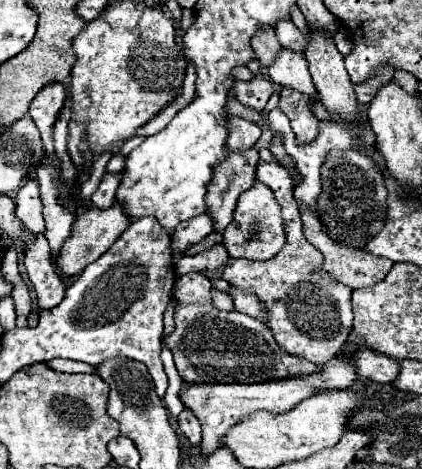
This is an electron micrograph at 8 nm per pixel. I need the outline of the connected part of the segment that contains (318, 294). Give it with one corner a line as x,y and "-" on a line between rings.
258,162
256,178
266,184
280,208
284,218
284,232
286,244
284,248
268,262
250,262
250,260
234,260
230,262
222,278
242,290
256,292
268,308
270,320
266,326
274,332
276,342
294,356
310,360
314,364
326,364
330,358
344,350
346,338
352,328
352,304
350,296
352,290
336,280
330,280
326,272
318,272
322,266
322,252
318,252
302,232
302,220
298,212
298,204
292,196
294,184
290,174
278,162

